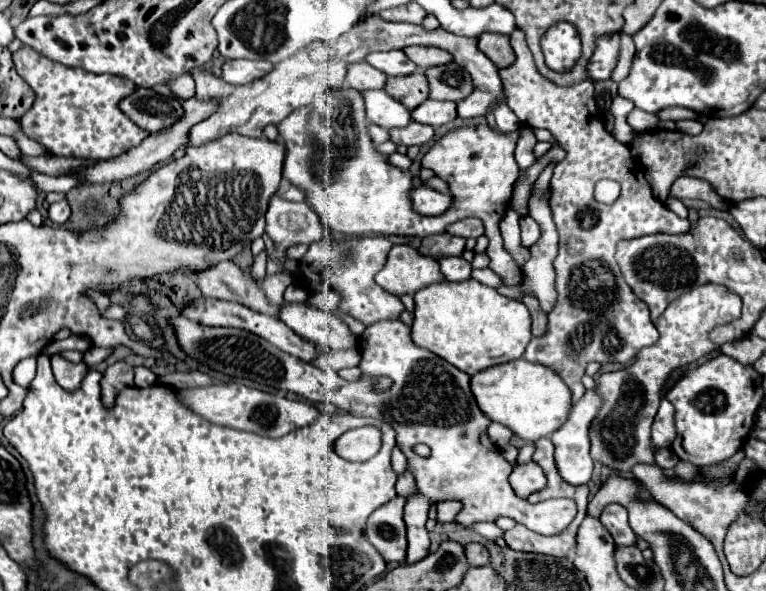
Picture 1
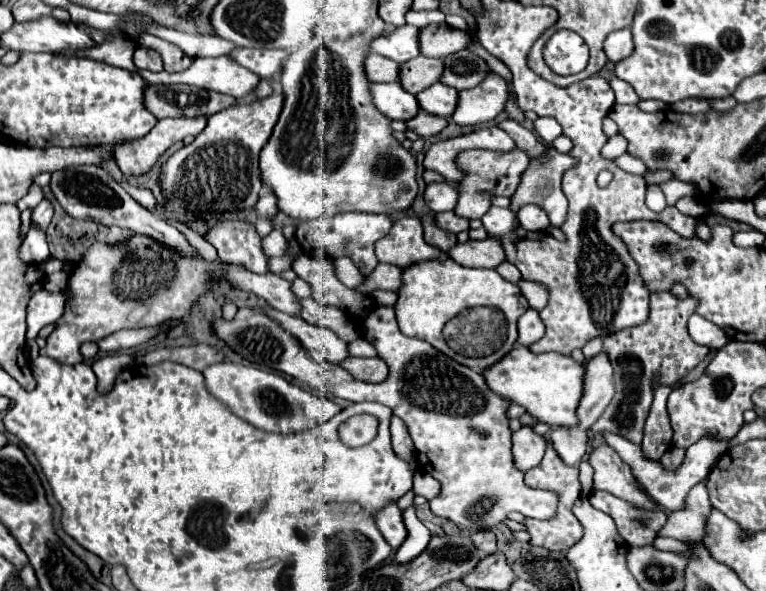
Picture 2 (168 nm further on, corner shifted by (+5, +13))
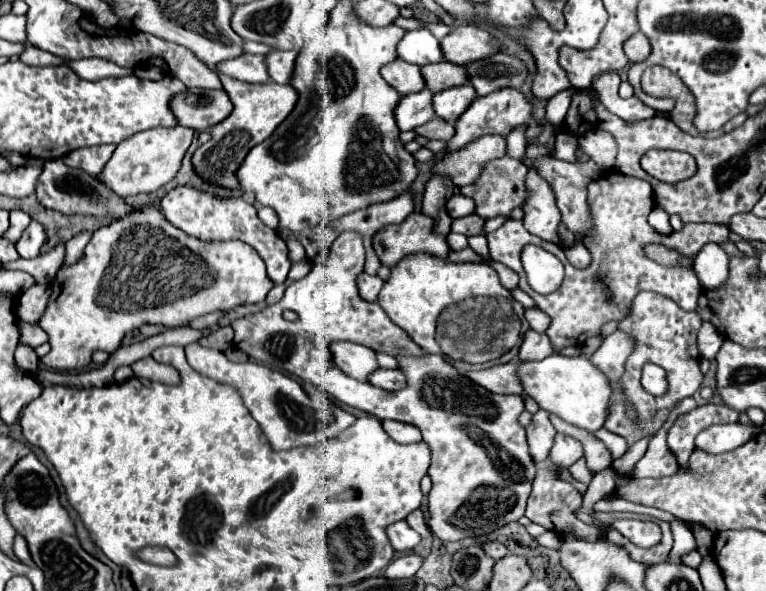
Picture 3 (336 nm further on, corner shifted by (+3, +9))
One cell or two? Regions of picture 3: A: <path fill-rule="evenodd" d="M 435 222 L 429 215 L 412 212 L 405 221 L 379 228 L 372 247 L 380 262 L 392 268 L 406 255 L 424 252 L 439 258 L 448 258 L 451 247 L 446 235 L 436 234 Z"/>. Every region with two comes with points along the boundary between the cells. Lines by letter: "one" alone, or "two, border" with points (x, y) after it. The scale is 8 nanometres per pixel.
A: one

